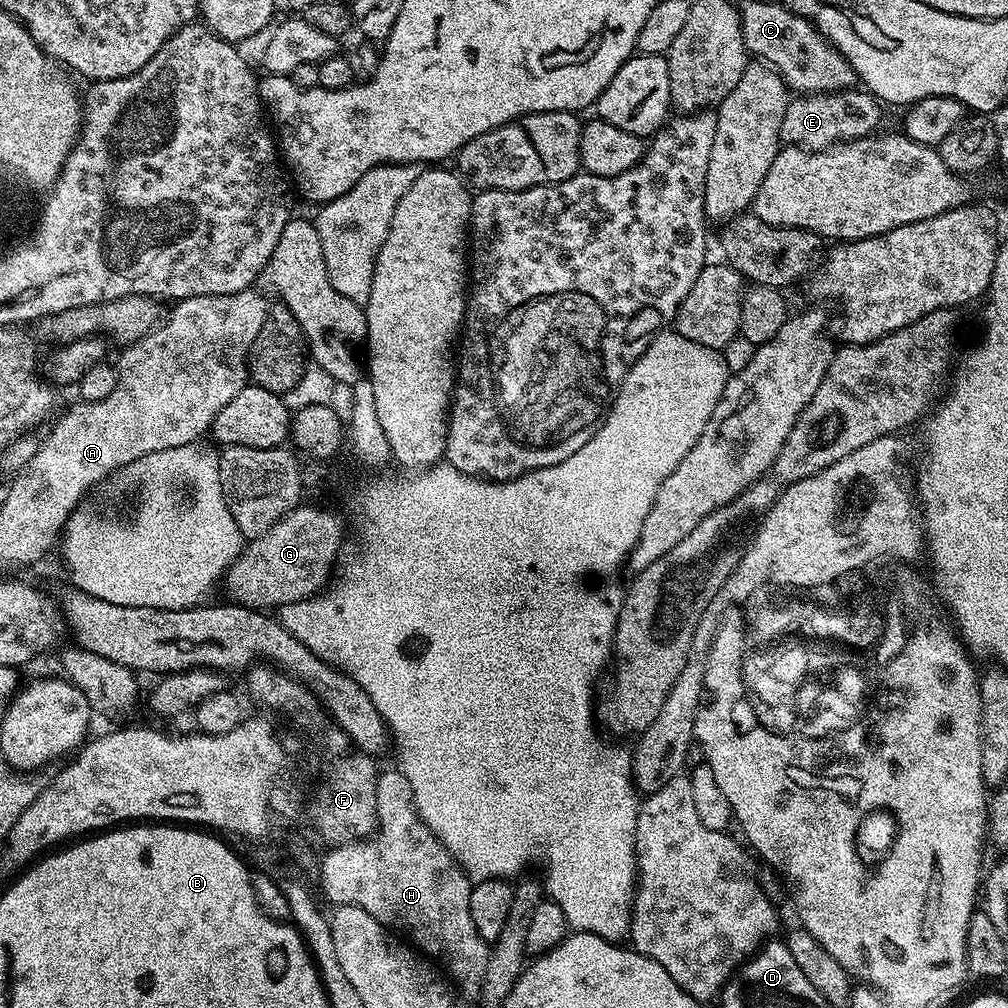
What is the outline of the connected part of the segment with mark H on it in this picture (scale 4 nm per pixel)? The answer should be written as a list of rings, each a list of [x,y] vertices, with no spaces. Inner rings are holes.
[[[398,770],[381,771],[376,777],[376,819],[378,827],[368,839],[329,847],[328,853],[319,861],[320,888],[329,905],[349,904],[366,910],[366,914],[399,934],[413,949],[439,962],[442,968],[444,963],[443,971],[465,997],[479,997],[482,980],[486,978],[490,944],[480,937],[478,930],[474,930],[474,921],[470,919],[473,881],[469,880],[446,846],[442,846],[440,839],[420,820],[416,805],[412,802],[410,782]]]

